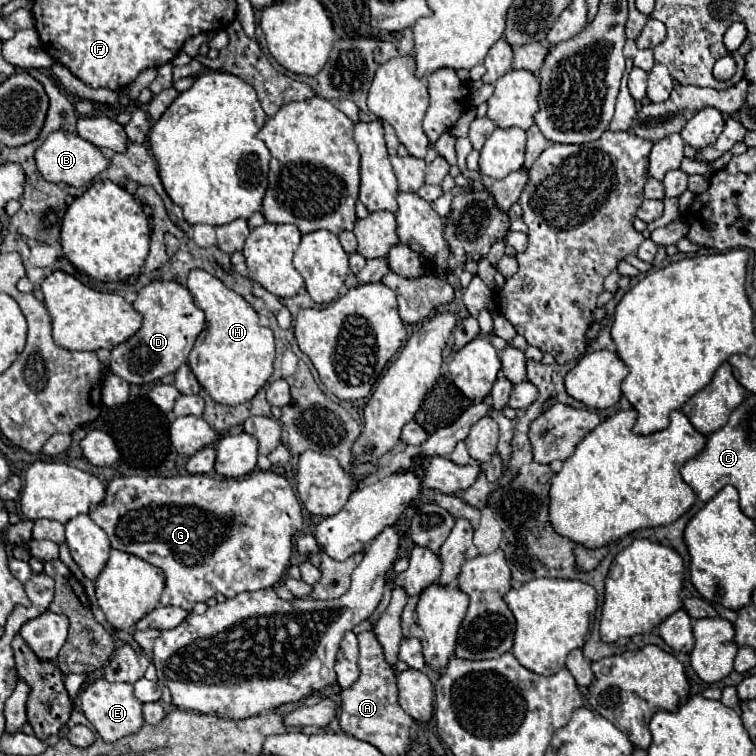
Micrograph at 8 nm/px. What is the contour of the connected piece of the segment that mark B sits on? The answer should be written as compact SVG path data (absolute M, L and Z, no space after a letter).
M57 130L53 132L35 152L35 162L37 162L37 168L39 172L43 174L43 178L47 182L65 182L69 186L83 186L83 184L89 184L97 174L101 174L103 170L107 170L111 166L111 162L103 156L103 152L93 146L91 142L79 138L79 134L75 132L65 132L65 130Z

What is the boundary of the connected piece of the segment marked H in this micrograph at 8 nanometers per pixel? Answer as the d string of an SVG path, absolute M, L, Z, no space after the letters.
M191 270L187 288L207 318L207 326L201 336L197 336L187 360L191 372L209 392L209 396L219 404L235 406L251 400L273 374L273 332L259 324L257 312L249 302L245 302L243 296L229 290L221 280L207 274L205 270Z

